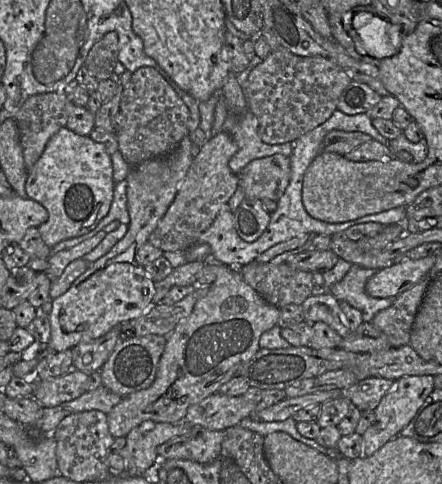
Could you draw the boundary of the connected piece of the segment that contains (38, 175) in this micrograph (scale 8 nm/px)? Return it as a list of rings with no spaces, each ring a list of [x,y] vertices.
[[[66,127],[48,141],[38,161],[28,170],[27,196],[48,211],[48,219],[38,227],[44,243],[53,248],[63,240],[82,236],[108,214],[115,181],[111,155],[90,136],[81,136]]]

